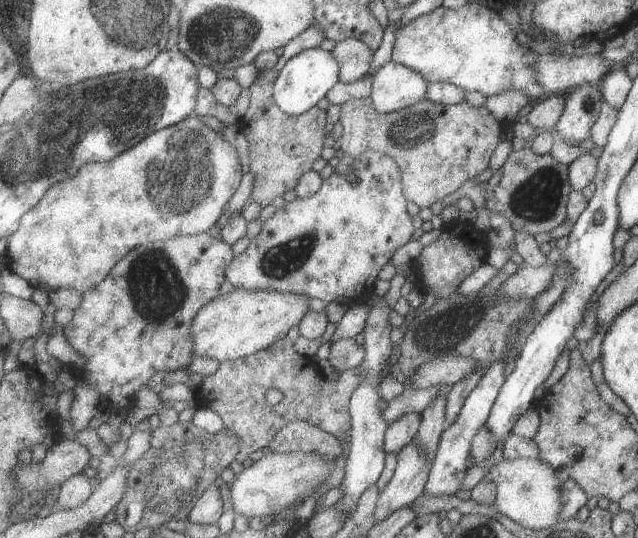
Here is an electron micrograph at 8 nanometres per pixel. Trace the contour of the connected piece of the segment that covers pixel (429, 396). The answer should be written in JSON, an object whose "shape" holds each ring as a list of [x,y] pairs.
{"shape":[[[408,386],[406,391],[393,399],[389,406],[384,408],[383,414],[389,425],[394,425],[401,417],[418,412],[424,413],[427,407],[441,394],[444,386],[436,386],[426,388],[425,390],[417,390],[412,386]]]}

